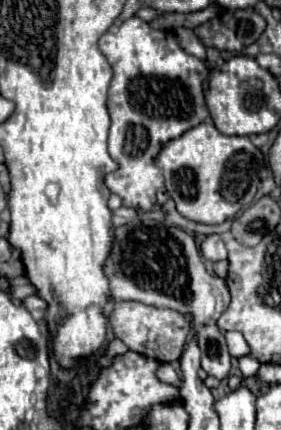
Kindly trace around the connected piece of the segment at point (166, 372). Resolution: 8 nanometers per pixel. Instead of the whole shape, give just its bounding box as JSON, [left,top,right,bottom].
[156,364,180,388]

